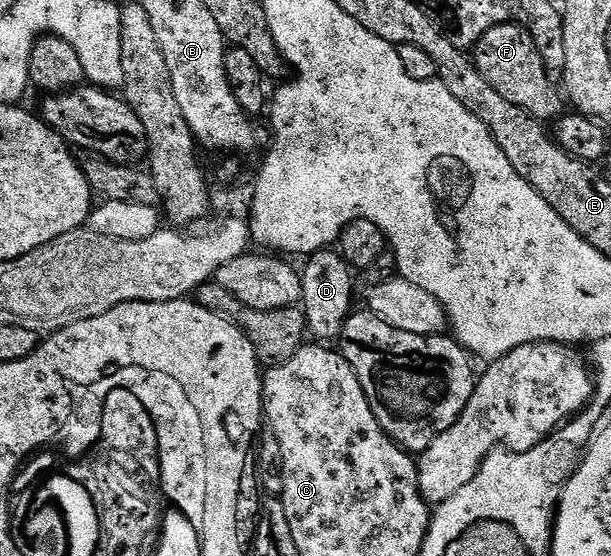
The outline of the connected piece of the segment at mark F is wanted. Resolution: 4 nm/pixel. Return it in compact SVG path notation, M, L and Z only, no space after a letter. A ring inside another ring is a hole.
M505 22L488 28L488 32L484 32L484 36L480 36L480 40L472 48L472 66L478 71L479 79L492 87L495 95L505 105L520 108L543 124L553 123L562 117L563 91L554 87L557 86L555 79L546 70L544 60L536 48L536 40L532 40L523 26Z

